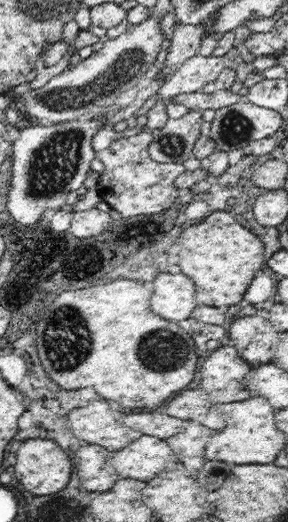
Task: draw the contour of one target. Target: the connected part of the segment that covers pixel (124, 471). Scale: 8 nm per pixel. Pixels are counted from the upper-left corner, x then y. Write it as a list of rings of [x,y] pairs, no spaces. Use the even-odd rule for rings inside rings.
[[[142,435],[121,451],[112,453],[112,466],[120,479],[136,479],[145,483],[175,461],[168,443],[149,435]]]

